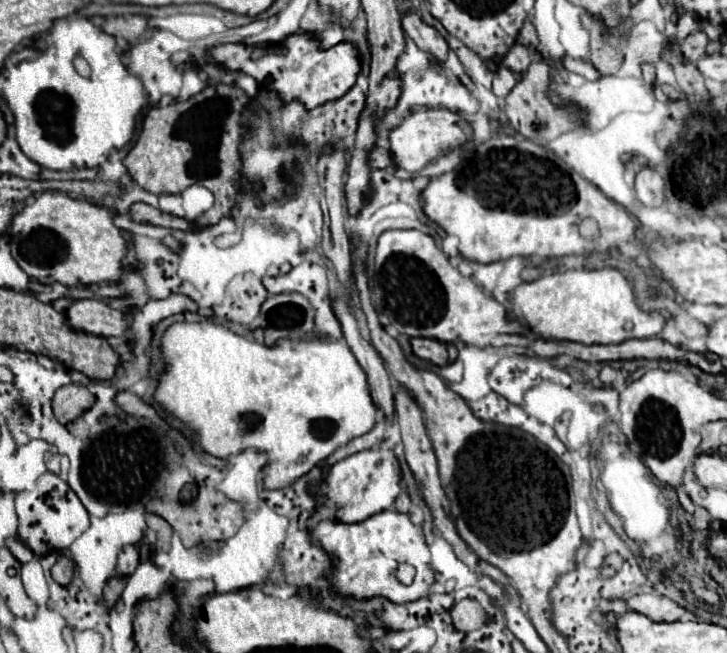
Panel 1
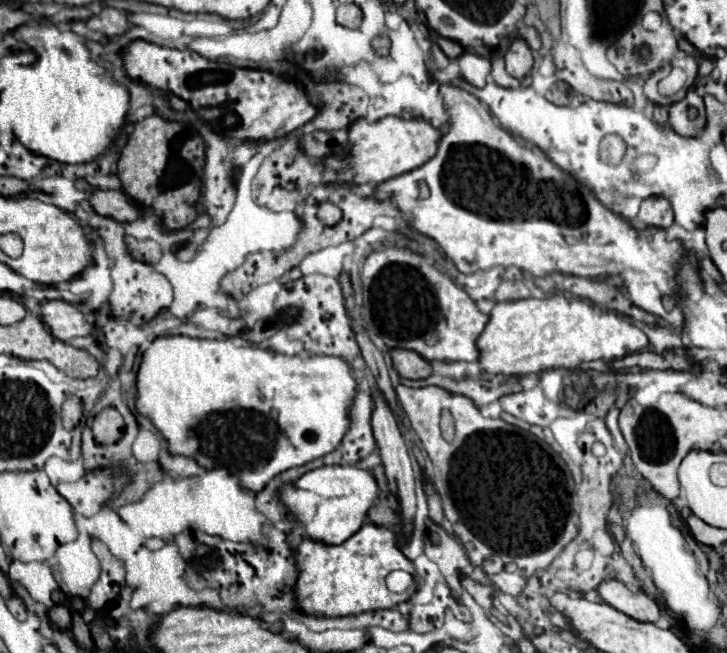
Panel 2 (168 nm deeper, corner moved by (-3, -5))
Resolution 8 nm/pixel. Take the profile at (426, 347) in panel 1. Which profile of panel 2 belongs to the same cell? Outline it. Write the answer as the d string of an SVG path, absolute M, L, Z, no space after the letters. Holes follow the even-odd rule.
M394 348L392 350L392 364L398 370L398 374L404 378L422 380L432 374L432 364L428 360L424 360L418 352L412 352L412 350Z

